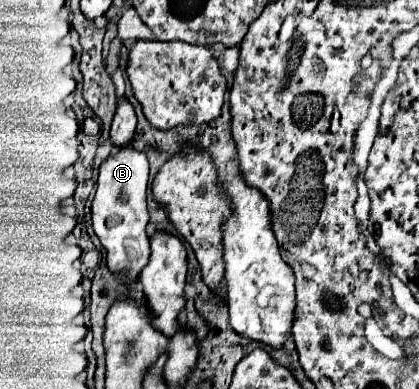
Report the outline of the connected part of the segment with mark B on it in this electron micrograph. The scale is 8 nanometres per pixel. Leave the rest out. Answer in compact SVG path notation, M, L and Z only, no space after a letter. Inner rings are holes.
M118 98L116 102L116 112L112 120L112 130L110 138L116 144L112 154L102 162L98 182L96 182L96 196L92 200L92 228L96 236L100 238L102 246L106 248L106 262L112 272L118 270L128 270L130 278L138 276L140 270L144 268L148 256L150 256L150 244L146 236L146 226L148 226L148 210L146 210L146 190L148 190L148 172L150 164L144 152L134 150L130 144L130 138L136 130L136 112L132 104L126 98ZM120 196L124 196L128 202L122 204ZM126 240L138 240L128 244Z

